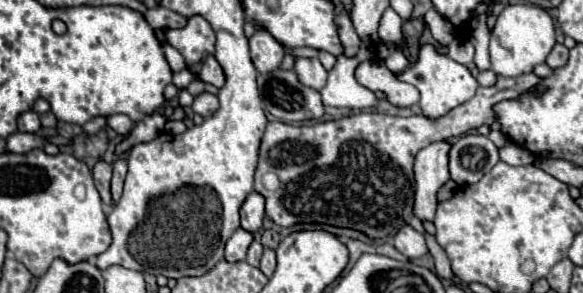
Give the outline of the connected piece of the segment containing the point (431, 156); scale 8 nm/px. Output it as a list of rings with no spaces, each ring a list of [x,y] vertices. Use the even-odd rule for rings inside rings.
[[[432,142],[416,154],[414,176],[416,176],[416,200],[414,214],[420,220],[432,220],[436,212],[436,192],[450,180],[448,152],[450,142]]]

